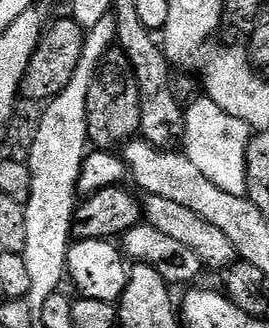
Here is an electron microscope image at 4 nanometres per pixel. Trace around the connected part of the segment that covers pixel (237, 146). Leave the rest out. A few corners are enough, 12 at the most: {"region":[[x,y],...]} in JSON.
{"region":[[199,97],[183,146],[218,189],[248,193],[253,130]]}

